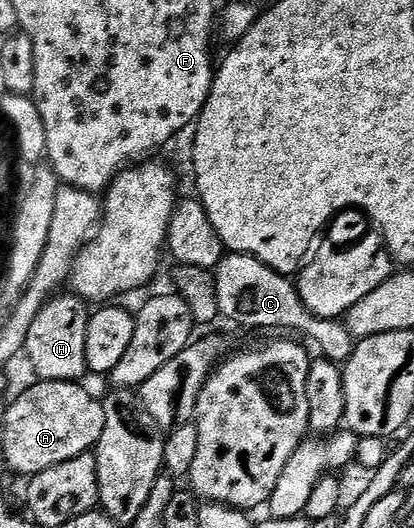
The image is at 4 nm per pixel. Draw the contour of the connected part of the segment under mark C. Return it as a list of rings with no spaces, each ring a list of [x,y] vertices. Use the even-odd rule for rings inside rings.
[[[229,252],[217,265],[214,278],[218,311],[224,319],[242,327],[298,331],[314,341],[327,360],[338,365],[350,357],[356,343],[345,324],[338,319],[324,320],[311,315],[299,297],[297,286],[285,274],[272,271],[254,256]]]

